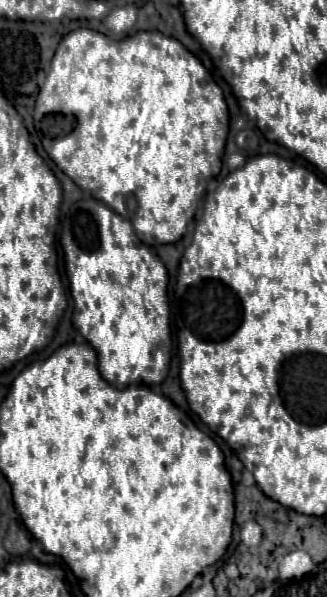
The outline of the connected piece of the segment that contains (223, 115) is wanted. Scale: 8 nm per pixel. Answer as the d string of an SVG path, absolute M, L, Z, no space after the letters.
M76 29L76 31L68 33L60 41L60 45L54 53L50 73L48 73L44 85L40 87L36 107L34 107L34 127L38 131L42 147L50 155L50 159L54 159L54 163L80 189L84 189L84 191L90 189L90 193L98 201L110 205L110 209L114 209L118 215L126 217L134 225L142 243L150 245L150 237L152 237L152 247L164 245L164 243L176 243L184 235L188 221L194 217L200 201L206 195L208 180L220 173L228 137L229 119L222 89L212 79L212 75L206 71L206 67L200 63L200 59L194 57L178 39L166 37L160 31L138 31L136 35L122 37L122 39L114 39L114 37L108 37L108 35L92 31L92 29Z

